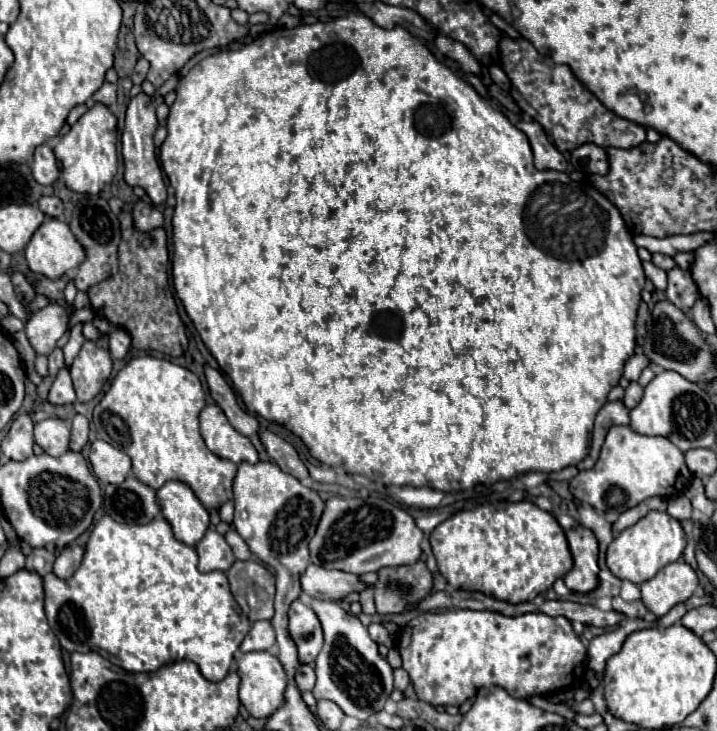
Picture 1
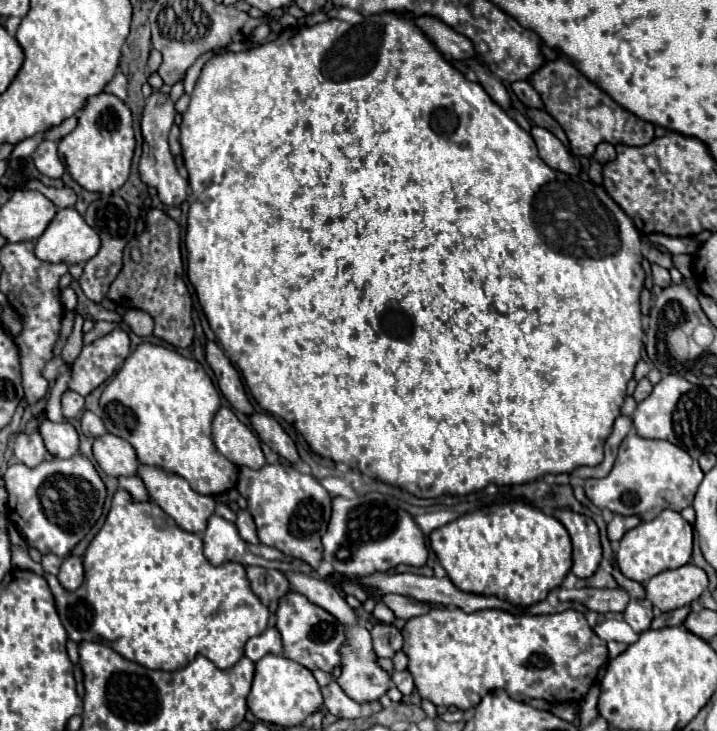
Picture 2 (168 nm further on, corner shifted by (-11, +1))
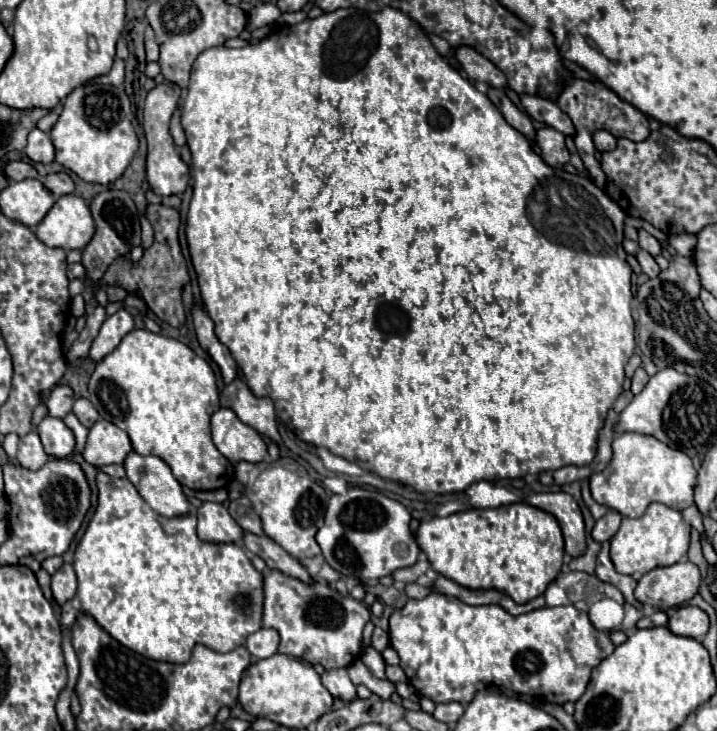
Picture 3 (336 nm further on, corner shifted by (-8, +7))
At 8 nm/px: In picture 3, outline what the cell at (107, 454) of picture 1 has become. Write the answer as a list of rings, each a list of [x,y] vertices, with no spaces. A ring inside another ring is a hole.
[[[97,420],[89,430],[83,458],[89,464],[101,468],[107,464],[123,464],[131,450],[133,448],[127,432],[115,424],[109,424],[107,420]]]

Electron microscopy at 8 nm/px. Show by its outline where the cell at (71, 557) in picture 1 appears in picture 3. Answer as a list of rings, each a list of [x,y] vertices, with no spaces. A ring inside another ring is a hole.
[[[65,562],[65,564],[53,574],[51,590],[53,590],[53,598],[55,598],[59,604],[65,604],[67,600],[71,600],[71,598],[75,596],[77,576],[75,576],[73,564],[67,564],[67,562]]]

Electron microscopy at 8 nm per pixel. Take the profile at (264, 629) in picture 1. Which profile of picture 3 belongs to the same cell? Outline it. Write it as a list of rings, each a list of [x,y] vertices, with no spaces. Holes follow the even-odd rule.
[[[261,628],[247,638],[245,646],[255,658],[269,658],[277,652],[279,636],[277,632],[273,632],[273,628]]]

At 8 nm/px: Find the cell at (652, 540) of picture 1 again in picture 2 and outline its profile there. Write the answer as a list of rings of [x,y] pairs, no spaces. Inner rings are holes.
[[[662,510],[654,520],[642,522],[624,534],[616,554],[616,562],[626,578],[646,584],[652,576],[664,570],[688,564],[690,556],[692,556],[692,526],[680,516],[680,512]]]

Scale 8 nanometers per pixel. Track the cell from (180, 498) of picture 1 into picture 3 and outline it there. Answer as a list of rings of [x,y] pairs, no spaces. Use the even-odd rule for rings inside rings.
[[[129,452],[123,466],[127,470],[127,478],[135,484],[137,492],[157,514],[175,518],[191,512],[191,504],[181,484],[161,458]],[[141,466],[145,466],[143,472],[139,472]]]

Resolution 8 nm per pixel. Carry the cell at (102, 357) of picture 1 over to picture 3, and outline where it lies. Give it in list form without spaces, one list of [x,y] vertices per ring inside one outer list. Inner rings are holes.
[[[117,310],[113,316],[109,316],[97,338],[93,340],[91,350],[87,354],[87,360],[91,362],[101,362],[107,354],[111,354],[123,340],[125,334],[129,334],[133,330],[133,318],[127,310]]]

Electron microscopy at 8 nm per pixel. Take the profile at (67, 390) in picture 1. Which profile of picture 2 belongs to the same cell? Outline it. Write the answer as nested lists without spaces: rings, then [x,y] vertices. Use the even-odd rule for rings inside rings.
[[[66,390],[66,392],[62,394],[62,412],[64,412],[64,416],[66,416],[68,420],[80,416],[82,408],[84,408],[84,398],[82,398],[80,394],[76,394],[76,392],[72,392],[72,390]]]

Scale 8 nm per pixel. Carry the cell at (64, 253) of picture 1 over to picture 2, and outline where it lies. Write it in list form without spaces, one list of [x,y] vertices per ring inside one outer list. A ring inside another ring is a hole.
[[[76,208],[58,210],[44,234],[36,240],[36,256],[44,262],[84,264],[98,248],[98,234],[84,222]]]

